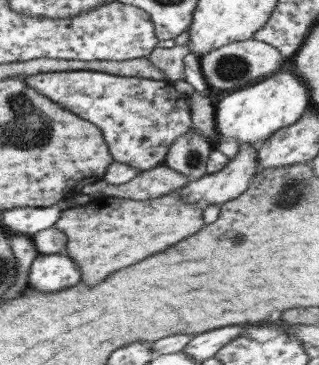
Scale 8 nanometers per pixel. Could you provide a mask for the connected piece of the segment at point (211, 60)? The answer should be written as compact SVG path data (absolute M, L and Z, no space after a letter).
M248 39L226 44L202 55L199 60L201 73L210 89L238 90L257 83L261 78L274 74L283 65L284 57L268 43Z

